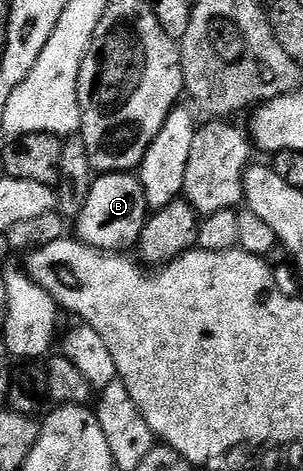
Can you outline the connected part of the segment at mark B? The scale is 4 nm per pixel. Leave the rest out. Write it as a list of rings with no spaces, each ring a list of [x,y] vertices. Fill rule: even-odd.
[[[105,172],[92,181],[92,189],[86,198],[86,206],[78,217],[75,235],[91,248],[103,252],[123,253],[137,243],[150,215],[144,188],[135,175],[127,172]]]

